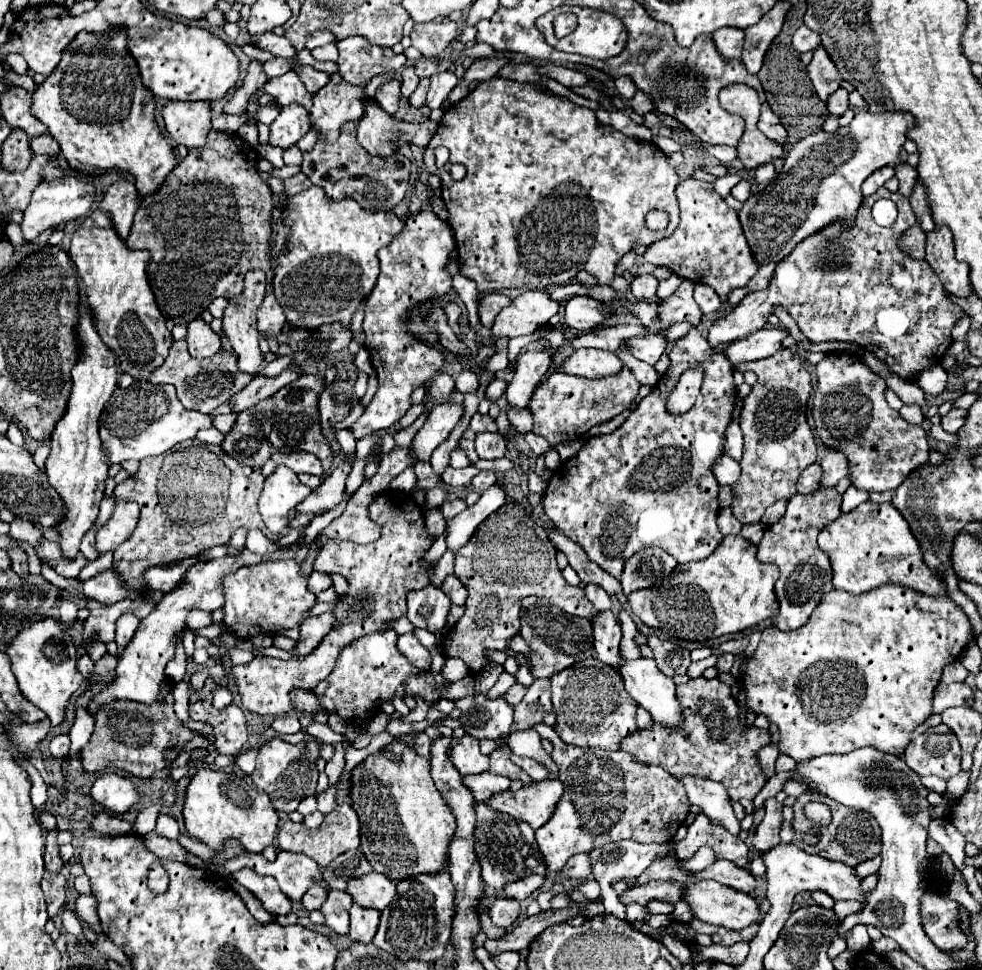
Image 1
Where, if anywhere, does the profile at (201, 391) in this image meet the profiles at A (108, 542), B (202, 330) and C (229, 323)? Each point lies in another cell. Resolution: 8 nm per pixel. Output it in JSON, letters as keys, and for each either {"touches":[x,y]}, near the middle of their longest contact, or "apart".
{"A":"apart","B":{"touches":[195,356]},"C":{"touches":[238,365]}}

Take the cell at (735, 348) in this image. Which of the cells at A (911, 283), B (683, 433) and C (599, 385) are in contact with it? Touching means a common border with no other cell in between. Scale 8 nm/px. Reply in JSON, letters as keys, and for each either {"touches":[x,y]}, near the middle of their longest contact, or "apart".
{"A":{"touches":[746,337]},"B":{"touches":[728,358]},"C":"apart"}

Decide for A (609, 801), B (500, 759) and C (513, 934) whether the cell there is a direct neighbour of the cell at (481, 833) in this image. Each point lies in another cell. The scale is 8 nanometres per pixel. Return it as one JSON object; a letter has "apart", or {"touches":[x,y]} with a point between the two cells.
{"A":{"touches":[540,852]},"B":"apart","C":"apart"}

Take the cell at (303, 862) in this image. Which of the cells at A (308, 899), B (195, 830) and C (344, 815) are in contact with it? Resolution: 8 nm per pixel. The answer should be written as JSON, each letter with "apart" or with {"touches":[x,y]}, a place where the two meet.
{"A":{"touches":[309,887]},"B":{"touches":[252,852]},"C":{"touches":[304,854]}}

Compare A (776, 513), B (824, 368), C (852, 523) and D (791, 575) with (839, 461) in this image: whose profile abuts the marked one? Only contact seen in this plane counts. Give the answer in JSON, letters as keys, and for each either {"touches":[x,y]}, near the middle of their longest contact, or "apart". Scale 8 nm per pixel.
{"A":"apart","B":{"touches":[844,456]},"C":"apart","D":{"touches":[827,488]}}

